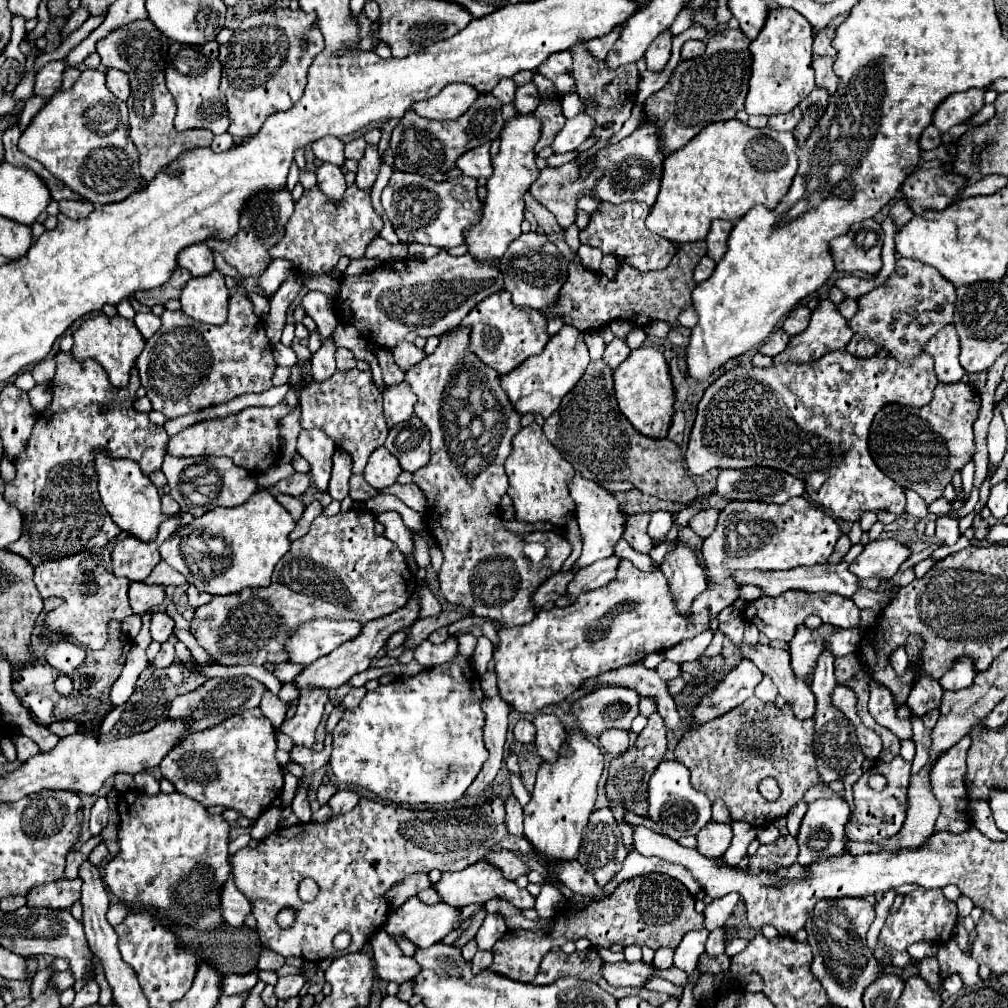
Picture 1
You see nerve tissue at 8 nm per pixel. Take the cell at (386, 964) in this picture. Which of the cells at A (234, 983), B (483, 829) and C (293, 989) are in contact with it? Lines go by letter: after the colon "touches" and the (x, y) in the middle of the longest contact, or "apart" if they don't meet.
A: apart
B: touches (376, 934)
C: apart

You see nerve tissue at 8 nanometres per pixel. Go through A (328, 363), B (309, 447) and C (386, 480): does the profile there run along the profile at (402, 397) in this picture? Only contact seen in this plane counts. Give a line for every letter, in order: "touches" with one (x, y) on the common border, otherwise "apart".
A: apart
B: apart
C: apart

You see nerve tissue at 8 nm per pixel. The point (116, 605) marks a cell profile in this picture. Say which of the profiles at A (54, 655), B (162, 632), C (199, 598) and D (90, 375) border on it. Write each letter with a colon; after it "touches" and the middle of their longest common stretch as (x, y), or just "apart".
A: touches (62, 638)
B: apart
C: apart
D: touches (79, 551)

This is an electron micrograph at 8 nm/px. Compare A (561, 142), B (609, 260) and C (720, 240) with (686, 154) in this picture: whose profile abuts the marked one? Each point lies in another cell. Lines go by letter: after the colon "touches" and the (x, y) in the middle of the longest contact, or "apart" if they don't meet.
A: apart
B: apart
C: touches (711, 222)

